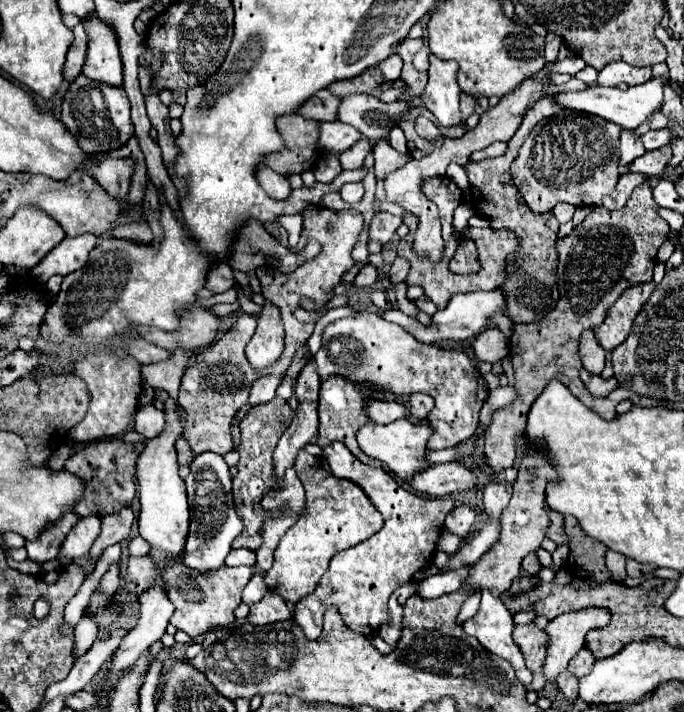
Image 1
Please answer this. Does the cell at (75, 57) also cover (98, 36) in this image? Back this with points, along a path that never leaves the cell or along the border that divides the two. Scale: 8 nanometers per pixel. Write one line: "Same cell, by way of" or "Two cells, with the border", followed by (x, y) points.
Two cells, with the border (82, 23), (82, 25), (85, 27), (88, 36), (87, 55), (83, 64), (82, 73)

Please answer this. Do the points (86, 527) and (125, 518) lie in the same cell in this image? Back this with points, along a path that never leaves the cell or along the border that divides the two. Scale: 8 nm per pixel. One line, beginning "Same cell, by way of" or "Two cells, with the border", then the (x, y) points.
Two cells, with the border (87, 556), (89, 550), (91, 549), (91, 546), (97, 539), (97, 536), (99, 536), (99, 534), (101, 533), (103, 521), (102, 517)

